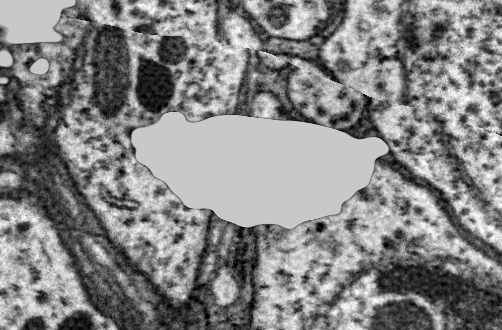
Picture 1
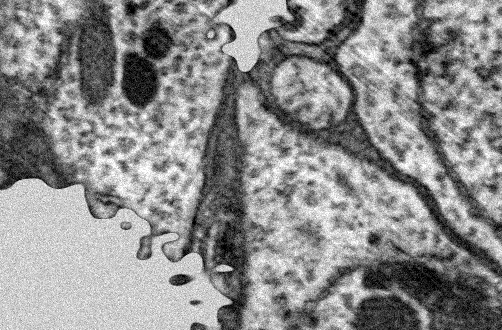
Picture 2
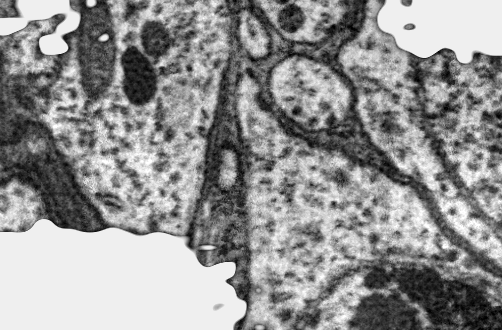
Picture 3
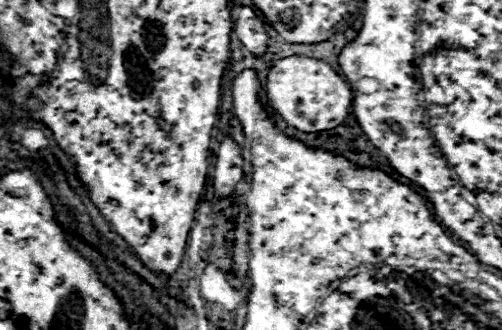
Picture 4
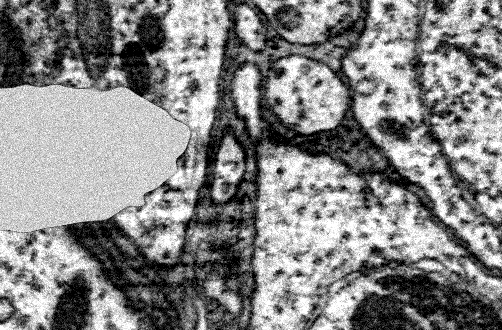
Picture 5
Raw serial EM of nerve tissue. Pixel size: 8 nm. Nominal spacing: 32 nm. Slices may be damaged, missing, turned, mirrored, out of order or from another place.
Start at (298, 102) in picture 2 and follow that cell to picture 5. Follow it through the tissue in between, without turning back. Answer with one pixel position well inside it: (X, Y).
(306, 95)

